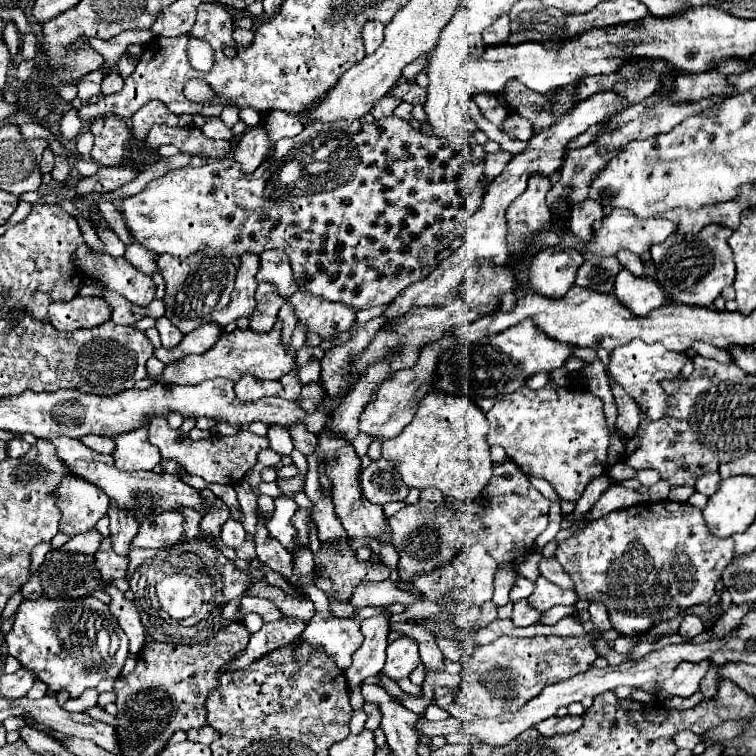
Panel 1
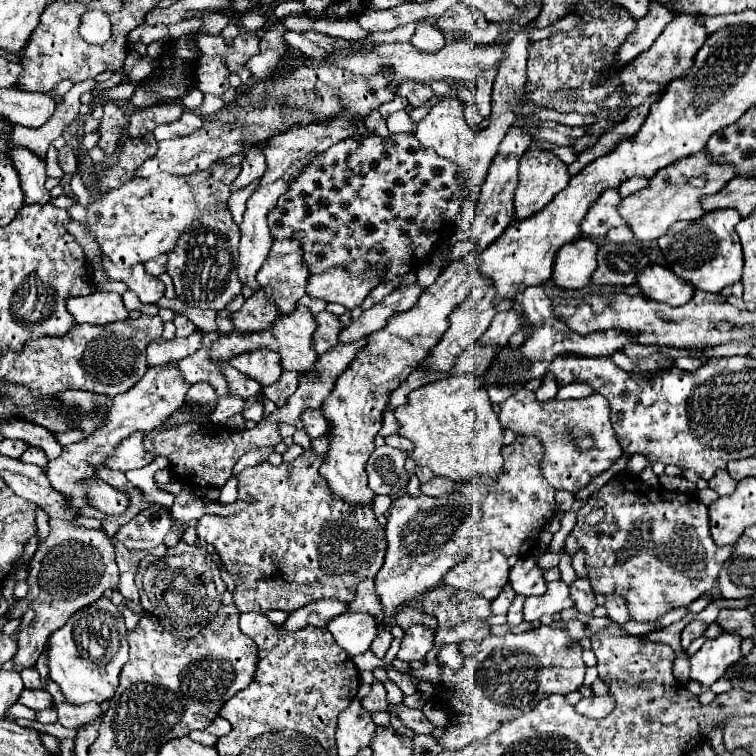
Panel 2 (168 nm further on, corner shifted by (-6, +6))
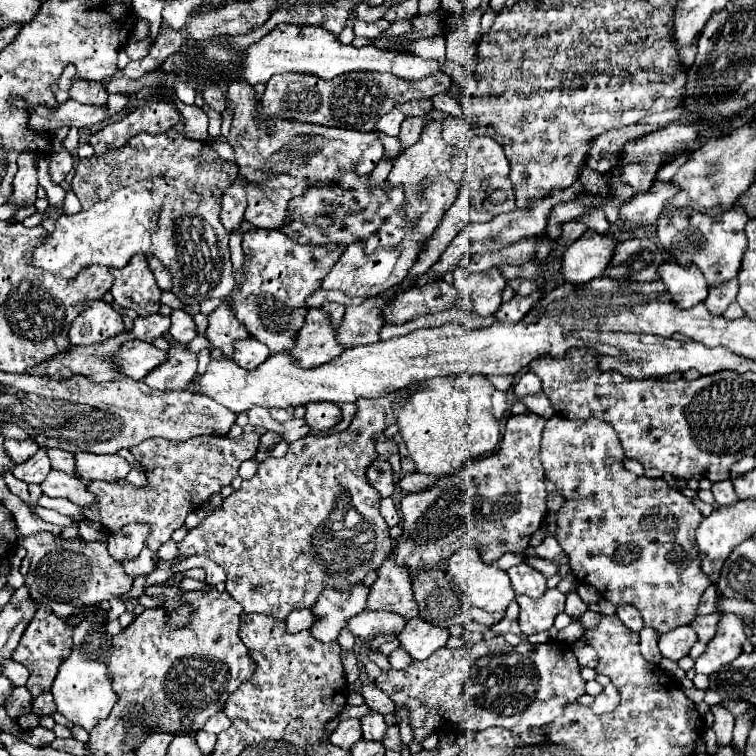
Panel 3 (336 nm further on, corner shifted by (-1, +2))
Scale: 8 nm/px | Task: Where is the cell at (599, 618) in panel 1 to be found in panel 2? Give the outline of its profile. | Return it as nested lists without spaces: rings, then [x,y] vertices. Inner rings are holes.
[[[609,595],[605,607],[607,607],[607,617],[619,625],[623,625],[631,619],[631,613],[627,609],[627,601],[623,601],[623,597],[619,597],[619,595]]]

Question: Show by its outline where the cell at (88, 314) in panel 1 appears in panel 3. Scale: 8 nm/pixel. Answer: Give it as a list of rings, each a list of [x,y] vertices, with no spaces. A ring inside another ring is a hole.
[[[86,301],[82,313],[72,321],[70,343],[72,345],[90,345],[106,341],[108,337],[124,331],[122,317],[106,301]]]

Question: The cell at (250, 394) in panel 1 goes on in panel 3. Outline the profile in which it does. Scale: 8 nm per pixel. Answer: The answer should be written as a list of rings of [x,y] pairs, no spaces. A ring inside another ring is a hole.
[[[256,339],[236,341],[236,345],[234,345],[234,357],[232,359],[236,365],[240,365],[246,371],[258,367],[262,361],[266,361],[266,357],[270,357],[270,349],[266,349],[266,345],[262,345]]]

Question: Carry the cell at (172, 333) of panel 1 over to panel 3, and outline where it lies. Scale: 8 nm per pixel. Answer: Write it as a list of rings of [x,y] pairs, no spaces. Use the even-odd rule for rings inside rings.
[[[172,311],[170,321],[172,321],[170,333],[174,335],[174,339],[178,343],[186,345],[186,343],[190,343],[196,337],[196,323],[194,323],[194,319],[188,313],[184,313],[184,311]]]

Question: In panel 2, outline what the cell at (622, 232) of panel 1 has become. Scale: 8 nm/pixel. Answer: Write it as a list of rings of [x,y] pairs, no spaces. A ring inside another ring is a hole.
[[[699,151],[683,161],[675,161],[669,167],[661,169],[653,179],[651,179],[651,187],[633,193],[629,197],[623,199],[623,203],[619,205],[621,215],[627,219],[629,227],[633,229],[635,237],[639,241],[655,241],[659,239],[663,233],[667,233],[667,229],[677,223],[677,221],[691,221],[691,219],[699,219],[705,215],[701,199],[707,195],[713,195],[717,191],[721,191],[733,177],[735,177],[737,169],[729,163],[719,165],[715,161],[711,161],[711,155]],[[691,177],[701,177],[705,179],[705,187],[703,189],[695,189],[689,185]]]

